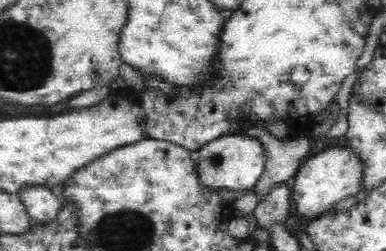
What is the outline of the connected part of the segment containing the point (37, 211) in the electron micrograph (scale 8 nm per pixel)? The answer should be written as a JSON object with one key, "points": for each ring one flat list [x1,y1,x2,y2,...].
{"points":[[24,188,19,198,35,224,46,226,58,218,62,202,50,189]]}

